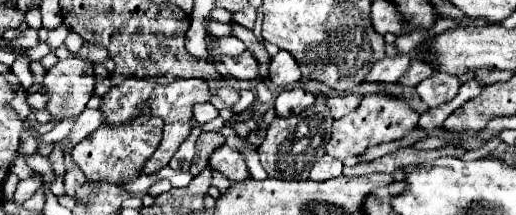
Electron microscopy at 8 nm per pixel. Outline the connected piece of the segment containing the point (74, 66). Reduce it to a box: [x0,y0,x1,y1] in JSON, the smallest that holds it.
[43,57,95,119]

